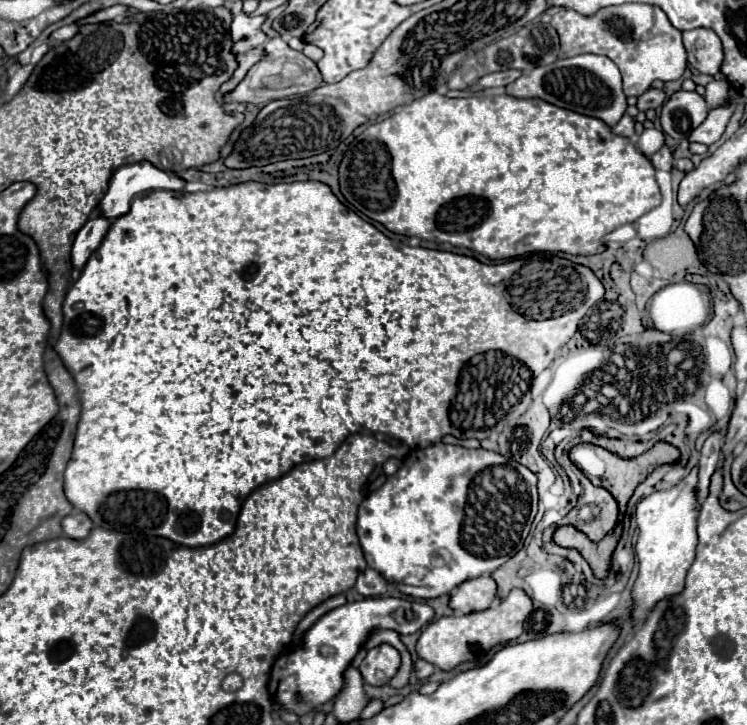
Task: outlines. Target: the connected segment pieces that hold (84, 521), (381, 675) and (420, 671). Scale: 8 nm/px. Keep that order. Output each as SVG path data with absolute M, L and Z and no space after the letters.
M75 512L75 514L65 516L61 526L63 526L63 534L73 540L83 540L93 530L93 522L83 512Z
M377 646L367 652L359 666L363 680L371 686L385 686L401 666L401 656L393 646Z
M421 658L415 662L415 674L417 674L419 680L427 680L433 674L433 670L435 670L435 666L425 662L425 660L421 660Z

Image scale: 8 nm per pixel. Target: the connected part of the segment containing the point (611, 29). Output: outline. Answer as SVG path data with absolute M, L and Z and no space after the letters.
M623 4L599 10L587 18L575 10L559 10L551 18L551 26L561 40L561 58L577 54L603 54L611 58L623 76L627 96L641 96L653 80L679 80L687 68L687 52L681 42L681 32L669 22L667 14L649 4Z

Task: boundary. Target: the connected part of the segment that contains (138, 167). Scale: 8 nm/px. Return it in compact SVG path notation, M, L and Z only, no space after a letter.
M149 162L129 164L117 168L109 182L107 194L99 202L101 216L115 220L119 216L125 216L129 210L129 204L133 196L147 192L147 190L181 190L185 182L177 176L171 176Z

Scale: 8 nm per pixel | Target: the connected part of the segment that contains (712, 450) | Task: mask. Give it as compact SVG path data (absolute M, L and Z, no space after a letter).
M713 434L705 440L703 450L701 450L701 460L699 460L699 482L695 486L695 494L697 500L703 502L709 496L709 484L711 484L711 476L715 474L719 460L721 460L721 444L723 444L723 436L721 434Z

